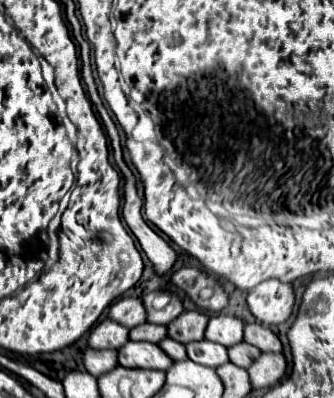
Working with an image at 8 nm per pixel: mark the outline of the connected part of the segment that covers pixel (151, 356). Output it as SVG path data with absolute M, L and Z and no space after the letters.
M128 341L122 349L118 349L118 365L126 369L156 369L168 371L174 361L166 357L158 345L146 341Z

